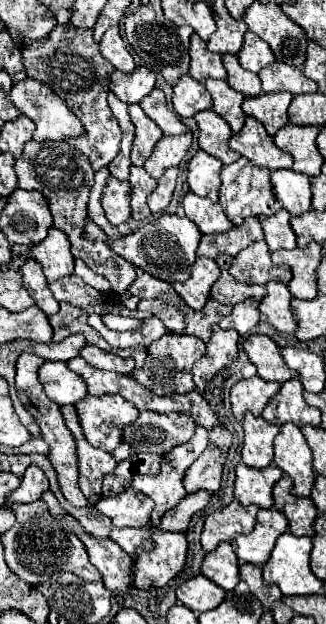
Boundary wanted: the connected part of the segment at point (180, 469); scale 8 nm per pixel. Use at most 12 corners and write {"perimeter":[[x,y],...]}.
{"perimeter":[[196,428],[190,442],[162,456],[156,476],[134,476],[156,508],[152,524],[184,496],[182,478],[206,450],[208,432]]}

